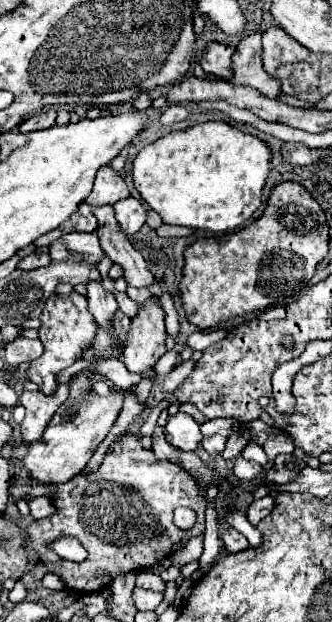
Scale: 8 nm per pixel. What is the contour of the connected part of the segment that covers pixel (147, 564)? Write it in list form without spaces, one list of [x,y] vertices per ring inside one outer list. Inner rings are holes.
[[[122,435],[120,441],[114,441],[108,447],[108,453],[104,457],[104,463],[100,469],[92,475],[76,475],[70,479],[70,483],[62,483],[56,487],[54,495],[54,505],[56,505],[56,515],[40,521],[32,521],[26,525],[26,543],[30,549],[34,549],[40,557],[40,563],[54,575],[62,579],[68,591],[74,593],[102,593],[104,589],[110,587],[112,579],[122,575],[122,573],[138,573],[146,571],[158,563],[162,563],[176,547],[182,543],[188,543],[192,537],[204,535],[204,511],[208,505],[208,497],[200,493],[200,487],[196,479],[186,473],[182,467],[168,463],[168,461],[158,461],[152,451],[146,451],[140,447],[138,437],[134,435]],[[176,507],[190,507],[196,511],[198,521],[190,531],[180,531],[174,521],[172,513]],[[60,537],[76,537],[84,549],[88,551],[88,557],[82,563],[72,563],[66,559],[56,557],[52,551],[46,549],[48,541],[60,539]]]

